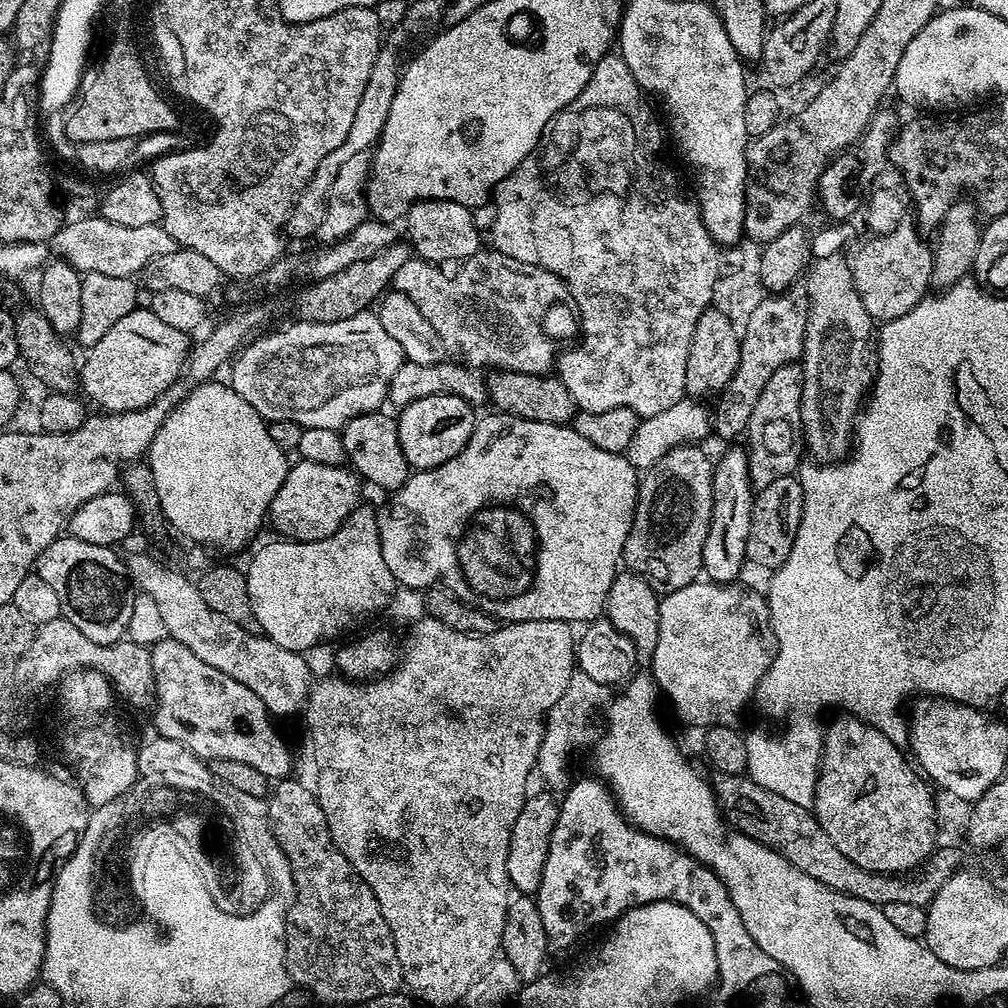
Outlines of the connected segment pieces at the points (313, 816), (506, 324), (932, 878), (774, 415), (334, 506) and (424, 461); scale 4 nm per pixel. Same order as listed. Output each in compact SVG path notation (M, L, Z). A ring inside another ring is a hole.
M296 778L277 781L267 799L269 822L274 839L286 854L292 871L291 883L296 883L296 896L289 903L284 923L284 957L288 979L295 987L305 988L317 1001L324 1004L356 1004L363 1006L368 1000L400 992L404 984L398 950L386 918L374 898L374 890L350 866L346 854L332 841L326 816L318 806L315 791Z
M481 250L459 263L452 262L447 266L409 258L398 269L398 274L394 274L391 287L406 294L406 298L410 298L410 302L422 310L426 322L438 330L445 353L470 368L539 376L551 373L562 348L560 343L570 339L578 326L578 313L573 307L566 281L537 264L518 262L518 258L510 258L495 250Z
M713 775L710 783L720 803L724 819L735 831L742 832L765 844L770 850L780 852L786 862L798 866L802 874L810 874L810 878L818 878L822 886L830 886L830 890L838 890L847 896L862 898L862 902L870 902L877 906L890 902L908 902L927 906L932 903L934 894L942 890L942 882L946 882L955 872L960 871L962 861L957 849L936 848L915 874L893 874L891 872L871 872L858 862L850 862L830 838L826 838L826 830L817 822L815 815L805 805L790 802L790 798L782 798L782 794L774 794L774 790L766 790L766 786L758 786L751 776Z
M799 363L782 366L762 390L762 398L754 406L754 414L748 423L746 451L748 473L753 489L759 490L778 478L793 475L801 467L800 455L805 455L804 423L802 422L802 392L804 390L804 370Z
M304 459L298 466L289 467L286 482L274 494L274 502L268 508L267 519L280 531L281 537L314 543L328 539L347 516L362 504L360 498L361 477L351 467L341 465L319 465Z
M450 394L418 398L418 402L410 402L410 406L399 409L396 425L406 462L413 469L419 470L433 468L457 456L472 437L472 430L476 427L478 416L472 412L475 412L473 405Z

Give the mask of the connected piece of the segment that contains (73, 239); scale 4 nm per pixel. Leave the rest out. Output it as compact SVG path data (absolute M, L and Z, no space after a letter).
M99 214L90 218L82 218L82 222L67 222L61 227L59 234L54 237L56 244L55 255L64 260L70 266L74 266L81 274L97 272L98 274L110 274L110 278L129 278L143 273L145 266L154 262L158 254L170 254L178 246L167 230L160 224L150 226L118 226L114 222L106 222Z

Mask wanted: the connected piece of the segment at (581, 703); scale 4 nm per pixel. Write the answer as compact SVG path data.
M570 678L570 686L566 686L566 694L554 702L554 706L548 712L544 722L544 737L538 746L538 758L535 771L545 780L547 787L552 790L563 789L569 783L568 759L572 752L584 748L593 743L598 736L598 728L592 725L592 715L596 707L607 705L613 699L614 692L609 685L594 682L594 678L588 680L574 680Z

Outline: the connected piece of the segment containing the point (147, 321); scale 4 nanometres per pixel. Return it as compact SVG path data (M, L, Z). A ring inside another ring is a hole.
M137 306L126 318L121 318L115 326L110 326L110 330L92 348L87 349L82 363L78 368L78 384L83 395L87 397L93 405L97 404L97 409L104 412L129 412L150 406L171 386L181 379L185 371L190 353L189 333L182 330L174 330L174 326L169 326L167 322L158 319L158 314L152 312L151 307Z

